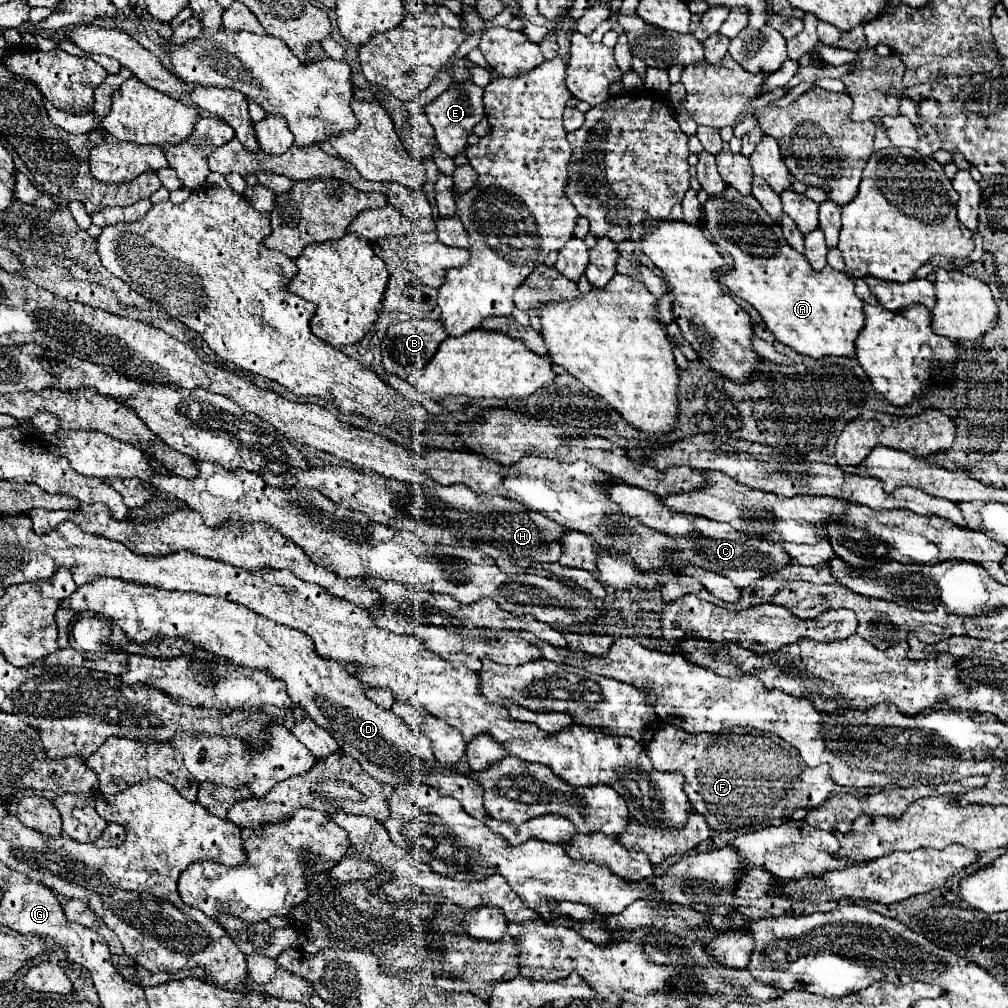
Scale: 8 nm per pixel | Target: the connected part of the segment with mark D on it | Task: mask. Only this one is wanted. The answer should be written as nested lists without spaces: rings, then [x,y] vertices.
[[[99,578],[77,590],[61,602],[67,610],[91,610],[113,620],[133,642],[149,642],[151,638],[179,636],[197,648],[227,658],[237,666],[267,668],[273,676],[287,682],[287,692],[295,704],[301,704],[309,718],[323,730],[329,730],[345,754],[361,764],[361,768],[377,782],[401,786],[409,782],[425,782],[441,792],[447,786],[443,768],[437,764],[425,734],[411,732],[405,722],[391,710],[383,710],[365,696],[363,684],[347,672],[341,662],[323,660],[313,650],[313,640],[299,630],[261,618],[253,610],[193,592],[157,590],[153,586],[137,586],[137,582],[121,582],[121,578]]]

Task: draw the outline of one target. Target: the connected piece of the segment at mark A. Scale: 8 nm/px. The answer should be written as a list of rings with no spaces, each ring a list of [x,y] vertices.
[[[725,184],[725,190],[721,194],[709,196],[703,206],[703,228],[713,238],[717,250],[723,254],[729,254],[733,260],[731,270],[719,276],[719,284],[729,288],[731,294],[737,294],[745,302],[749,302],[763,318],[767,328],[773,332],[773,336],[791,346],[795,352],[821,358],[827,354],[841,354],[841,356],[855,356],[855,338],[857,332],[865,324],[863,316],[863,302],[857,298],[853,290],[853,278],[845,272],[839,272],[831,266],[825,266],[821,272],[813,270],[803,254],[793,250],[783,234],[781,226],[773,220],[769,220],[769,214],[761,210],[761,204],[751,194],[745,196],[739,190],[733,190],[733,186]]]

